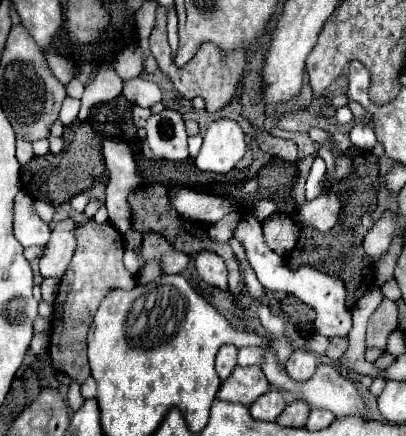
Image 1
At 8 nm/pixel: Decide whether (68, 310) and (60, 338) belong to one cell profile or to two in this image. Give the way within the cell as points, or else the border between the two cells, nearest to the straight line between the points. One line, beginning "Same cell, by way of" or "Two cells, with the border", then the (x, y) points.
Same cell, by way of (68, 325)

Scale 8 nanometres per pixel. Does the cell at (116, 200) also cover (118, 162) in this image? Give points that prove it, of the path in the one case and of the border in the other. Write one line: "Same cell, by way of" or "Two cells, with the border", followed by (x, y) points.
Same cell, by way of (116, 181)

